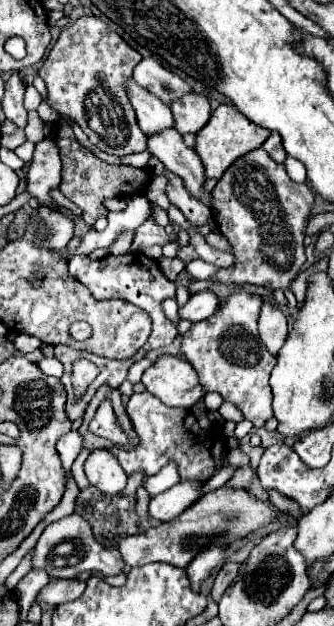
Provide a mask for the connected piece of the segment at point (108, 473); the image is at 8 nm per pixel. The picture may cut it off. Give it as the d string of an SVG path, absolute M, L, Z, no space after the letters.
M93 450L85 462L85 474L89 484L97 486L103 494L121 494L127 484L125 470L107 450Z

